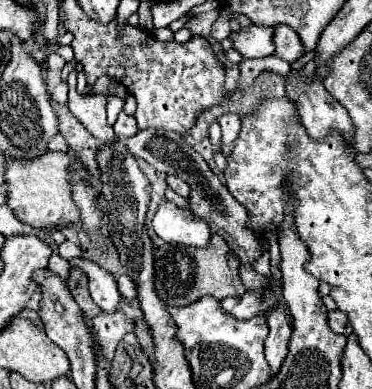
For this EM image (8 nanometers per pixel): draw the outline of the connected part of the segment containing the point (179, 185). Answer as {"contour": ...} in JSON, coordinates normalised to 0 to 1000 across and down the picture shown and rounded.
{"contour":[[[449,450],[449,476],[454,476],[470,496],[481,496],[487,506],[508,506],[508,476],[503,476],[492,460],[481,460],[476,450]]]}

